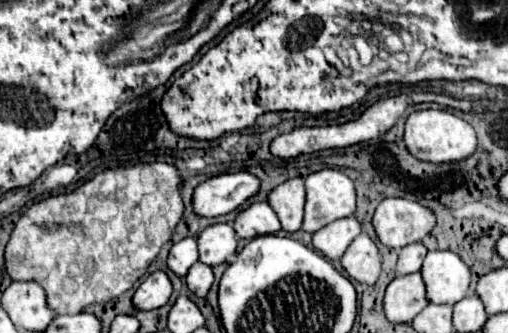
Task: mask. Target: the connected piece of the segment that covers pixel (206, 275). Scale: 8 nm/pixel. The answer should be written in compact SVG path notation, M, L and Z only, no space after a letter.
M196 262L196 264L188 270L186 284L188 284L188 288L190 288L196 296L200 296L200 298L206 298L212 282L214 282L214 274L212 274L212 268L210 268L210 266Z

